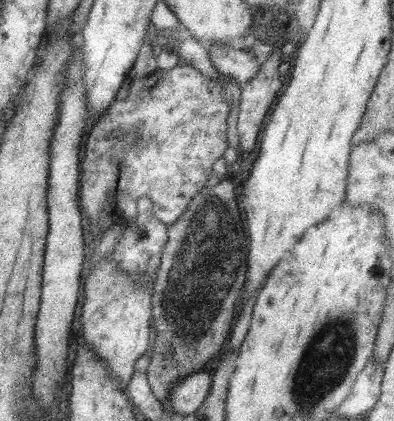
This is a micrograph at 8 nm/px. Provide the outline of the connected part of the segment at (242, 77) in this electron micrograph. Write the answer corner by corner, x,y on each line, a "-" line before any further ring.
207,44
207,51
211,57
211,63
225,77
231,76
245,84
253,78
261,68
260,57
255,57
247,48
235,50
230,44

